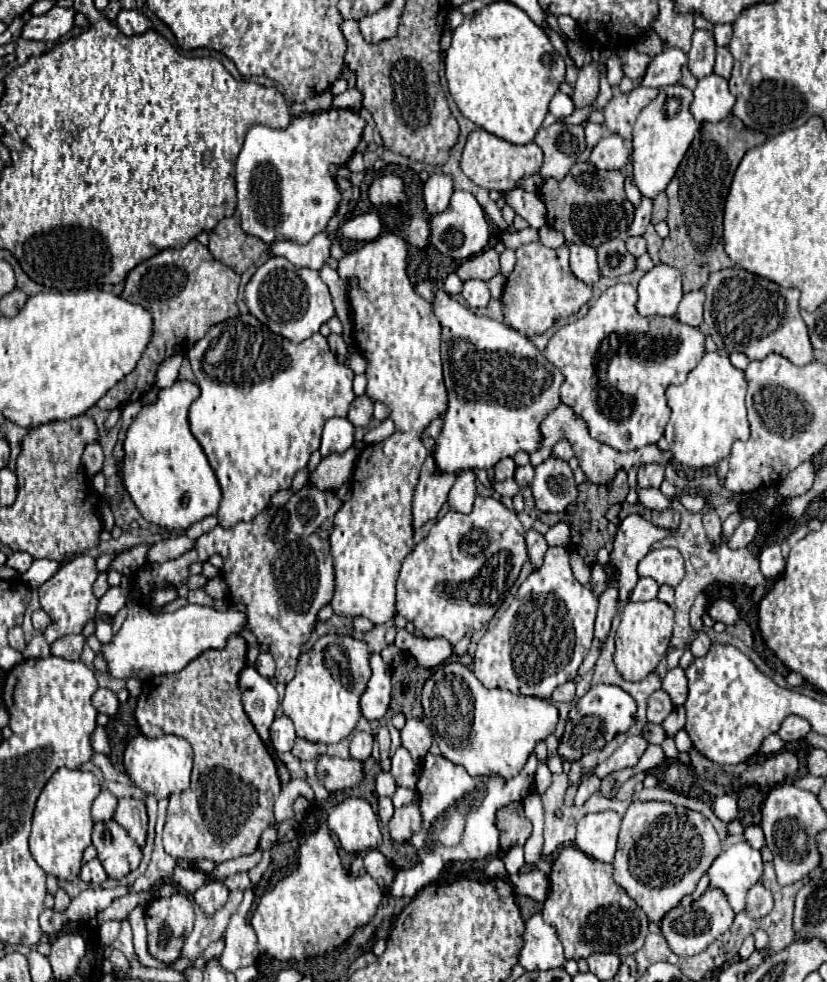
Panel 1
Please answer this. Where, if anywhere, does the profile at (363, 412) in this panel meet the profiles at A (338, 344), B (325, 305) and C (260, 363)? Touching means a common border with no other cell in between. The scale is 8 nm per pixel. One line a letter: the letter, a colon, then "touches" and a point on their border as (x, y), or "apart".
A: apart
B: apart
C: touches (349, 406)

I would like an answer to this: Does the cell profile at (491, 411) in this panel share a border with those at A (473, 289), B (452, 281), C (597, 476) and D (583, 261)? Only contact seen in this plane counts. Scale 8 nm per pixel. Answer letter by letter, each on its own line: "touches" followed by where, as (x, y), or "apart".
A: touches (467, 306)
B: touches (447, 292)
C: touches (539, 429)
D: apart

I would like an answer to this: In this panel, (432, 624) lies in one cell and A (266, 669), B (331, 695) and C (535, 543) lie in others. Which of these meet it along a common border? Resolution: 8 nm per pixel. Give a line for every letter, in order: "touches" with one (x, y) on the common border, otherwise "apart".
A: apart
B: apart
C: touches (525, 544)

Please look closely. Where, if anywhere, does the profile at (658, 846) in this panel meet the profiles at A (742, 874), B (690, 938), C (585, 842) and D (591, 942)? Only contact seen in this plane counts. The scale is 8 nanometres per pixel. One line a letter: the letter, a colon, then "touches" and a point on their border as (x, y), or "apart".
A: touches (714, 859)
B: touches (668, 911)
C: touches (617, 839)
D: touches (628, 894)

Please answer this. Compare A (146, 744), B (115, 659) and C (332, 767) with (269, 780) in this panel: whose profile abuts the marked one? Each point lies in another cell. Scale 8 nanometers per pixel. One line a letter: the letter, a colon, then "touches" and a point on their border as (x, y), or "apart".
A: touches (192, 759)
B: touches (192, 659)
C: apart

